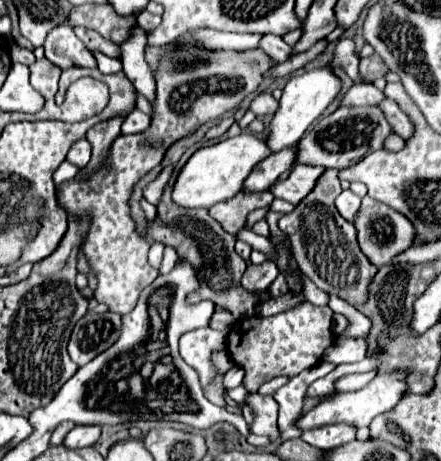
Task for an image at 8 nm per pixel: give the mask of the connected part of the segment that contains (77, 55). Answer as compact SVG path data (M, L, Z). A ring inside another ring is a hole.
M60 24L48 32L44 50L46 50L46 58L56 66L60 66L62 70L70 68L70 64L96 68L96 60L92 52L82 44L82 40L78 40L72 26L68 24Z

